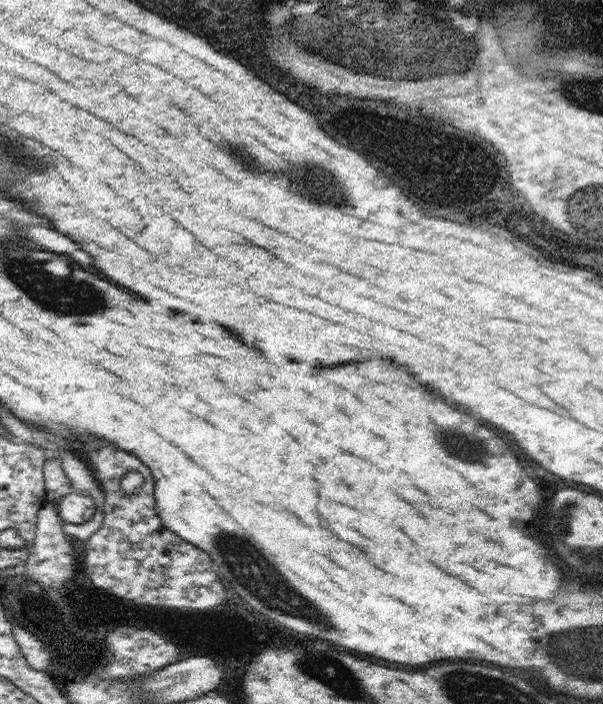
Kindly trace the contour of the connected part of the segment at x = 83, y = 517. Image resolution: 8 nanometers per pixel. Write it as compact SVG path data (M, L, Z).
M77 492L65 494L61 500L55 502L59 518L67 524L85 524L93 518L95 514L95 502L91 496L83 496Z

